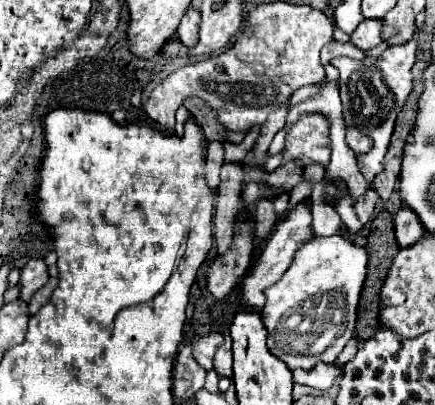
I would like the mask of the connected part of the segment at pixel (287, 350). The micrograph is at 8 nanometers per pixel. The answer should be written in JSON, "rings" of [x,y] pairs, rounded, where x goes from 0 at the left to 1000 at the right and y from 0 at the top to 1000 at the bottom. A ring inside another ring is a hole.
{"rings":[[[784,578],[756,588],[724,583],[697,602],[683,617],[683,632],[674,632],[674,652],[660,662],[660,672],[628,706],[609,711],[609,810],[618,830],[637,830],[637,849],[646,849],[646,859],[618,864],[628,864],[628,874],[669,914],[715,914],[733,894],[761,899],[811,830],[839,681],[844,617],[834,607],[816,607]],[[743,815],[761,825],[761,840],[743,869],[720,874],[715,849],[733,840]]]}

